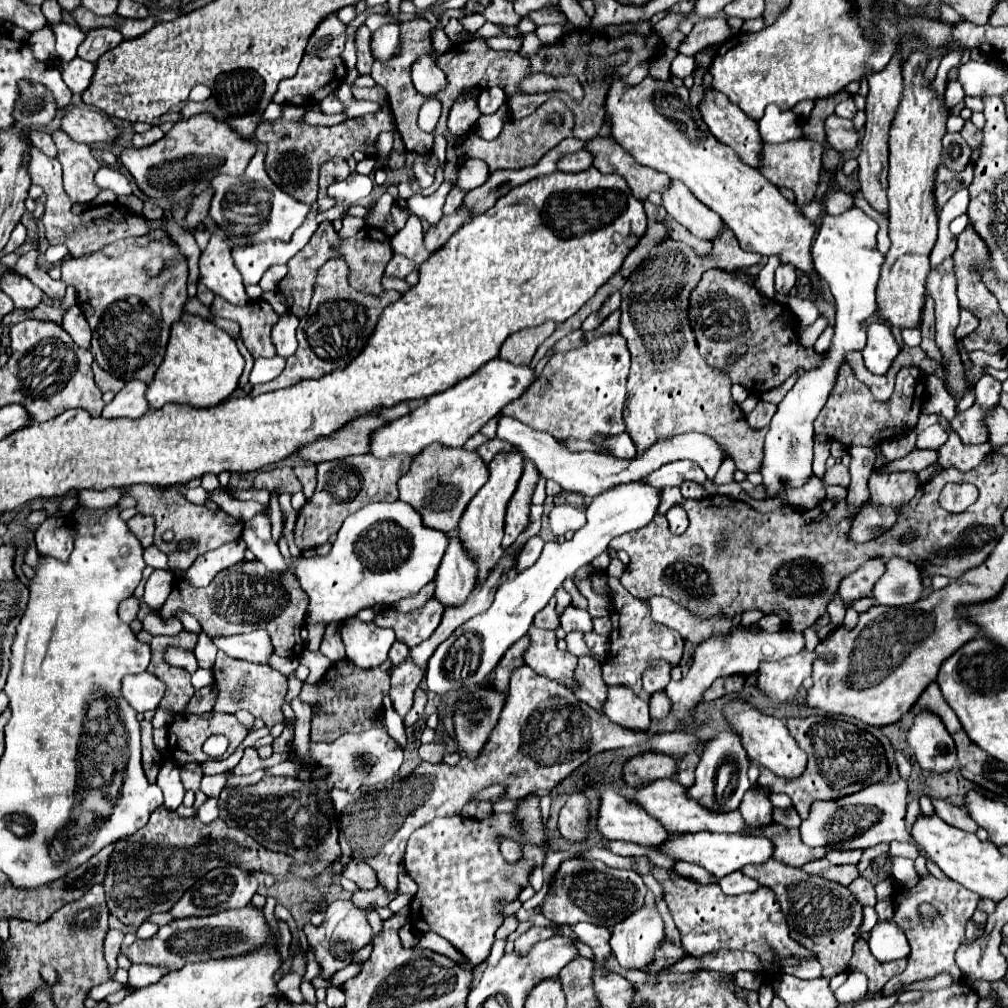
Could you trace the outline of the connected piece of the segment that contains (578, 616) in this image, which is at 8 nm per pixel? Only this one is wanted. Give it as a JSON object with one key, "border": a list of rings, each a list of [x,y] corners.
{"border":[[[573,605],[565,607],[563,613],[561,613],[561,627],[569,633],[569,631],[581,631],[581,633],[587,633],[587,631],[593,631],[593,625],[591,625],[591,617],[585,609],[577,609]]]}

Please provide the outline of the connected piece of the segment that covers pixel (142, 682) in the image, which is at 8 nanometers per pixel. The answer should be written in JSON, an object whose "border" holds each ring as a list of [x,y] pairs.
{"border":[[[143,671],[139,675],[127,675],[127,679],[123,679],[121,691],[137,713],[145,713],[149,709],[157,709],[165,695],[165,683],[149,671]]]}

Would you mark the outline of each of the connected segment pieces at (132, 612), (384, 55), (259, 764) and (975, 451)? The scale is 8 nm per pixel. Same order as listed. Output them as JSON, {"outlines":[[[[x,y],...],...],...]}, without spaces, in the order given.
{"outlines":[[[[127,597],[127,599],[119,605],[119,617],[121,617],[125,623],[131,623],[131,621],[137,617],[139,605],[141,605],[141,601],[139,601],[137,597]]],[[[389,23],[389,25],[383,25],[381,29],[377,29],[373,33],[373,43],[371,43],[375,59],[379,59],[383,63],[387,59],[391,59],[397,53],[397,41],[399,41],[399,25]]],[[[247,747],[245,753],[243,753],[243,757],[241,757],[241,761],[231,769],[231,773],[233,773],[233,775],[249,775],[249,773],[253,773],[253,771],[257,771],[257,769],[273,767],[273,765],[277,765],[281,759],[285,759],[285,755],[283,755],[283,757],[273,755],[273,757],[269,757],[269,759],[261,759],[261,757],[257,755],[257,749]]],[[[951,433],[949,441],[937,451],[939,451],[937,463],[943,469],[955,467],[959,471],[971,471],[991,453],[991,445],[985,443],[985,445],[975,445],[975,447],[963,447],[963,443],[959,443],[959,437]]]]}

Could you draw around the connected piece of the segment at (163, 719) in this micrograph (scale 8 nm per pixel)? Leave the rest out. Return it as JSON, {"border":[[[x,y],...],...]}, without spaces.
{"border":[[[157,709],[157,711],[155,711],[155,717],[153,717],[153,729],[169,727],[171,721],[173,721],[171,711],[167,711],[167,709]]]}

